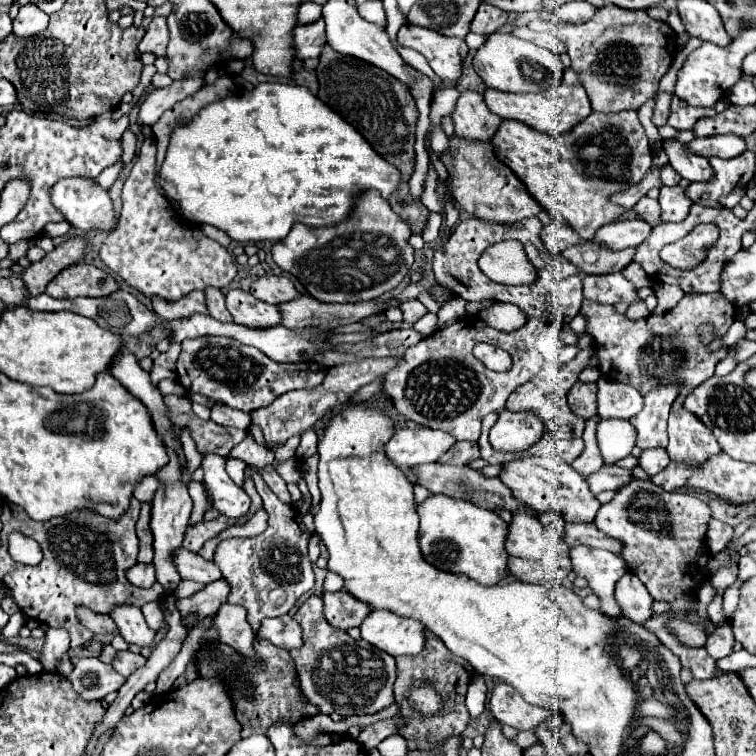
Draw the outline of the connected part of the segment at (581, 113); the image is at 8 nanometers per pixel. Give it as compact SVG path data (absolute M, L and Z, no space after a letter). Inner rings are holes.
M571 67L565 69L561 83L555 87L549 87L539 93L503 93L497 89L485 89L483 93L487 107L499 115L501 119L517 119L527 123L529 127L549 133L549 135L563 135L563 131L571 131L575 123L585 119L591 113L591 103L587 99L587 93L579 81L579 75Z

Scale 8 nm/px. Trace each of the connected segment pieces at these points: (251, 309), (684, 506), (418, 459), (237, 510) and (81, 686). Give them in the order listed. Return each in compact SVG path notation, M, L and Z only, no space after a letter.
M231 289L227 291L225 301L227 301L227 309L233 315L235 323L241 323L247 327L271 327L271 325L281 323L277 305L267 305L255 299L247 291Z
M631 481L627 487L621 487L615 491L615 497L599 507L599 513L595 517L595 525L615 539L621 539L625 543L621 555L627 559L629 569L643 581L643 585L649 589L649 593L655 599L663 599L671 603L673 619L669 627L673 633L687 645L703 645L705 643L705 631L701 627L695 627L685 619L685 611L693 611L689 605L691 595L695 595L697 587L701 585L701 579L707 577L707 545L705 545L705 513L709 511L709 505L701 501L699 497L687 495L687 493L667 493L659 491L657 485L651 481Z
M429 427L417 429L397 429L389 443L385 443L387 459L397 467L421 465L437 461L455 439L445 431L435 431Z
M203 453L203 485L207 487L213 507L227 517L241 517L247 513L251 499L235 485L235 481L225 473L225 459L215 453Z
M83 657L75 663L69 681L81 699L93 701L103 699L111 691L119 691L119 687L125 683L125 677L99 657Z

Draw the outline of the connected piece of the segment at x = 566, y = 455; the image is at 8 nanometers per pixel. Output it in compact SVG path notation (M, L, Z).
M559 439L553 443L553 447L557 447L557 459L573 463L583 451L583 439Z

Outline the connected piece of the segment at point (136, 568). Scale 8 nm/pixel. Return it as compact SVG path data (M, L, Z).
M135 563L127 569L127 581L137 587L151 587L155 583L155 565L153 563Z

